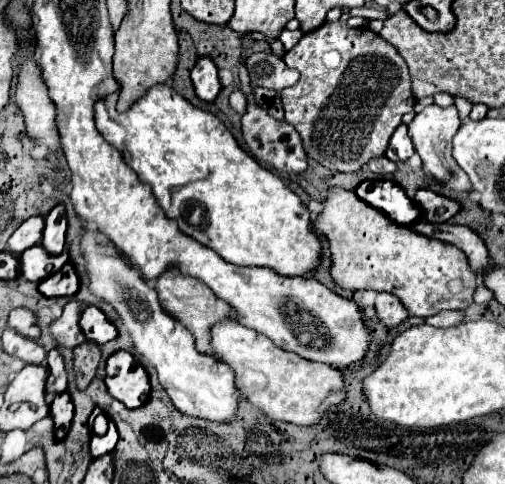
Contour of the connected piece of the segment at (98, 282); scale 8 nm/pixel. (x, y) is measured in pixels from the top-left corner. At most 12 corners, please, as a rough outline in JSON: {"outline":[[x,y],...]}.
{"outline":[[84,229],[90,291],[110,303],[174,407],[230,421],[234,371],[204,357],[140,271]]}

